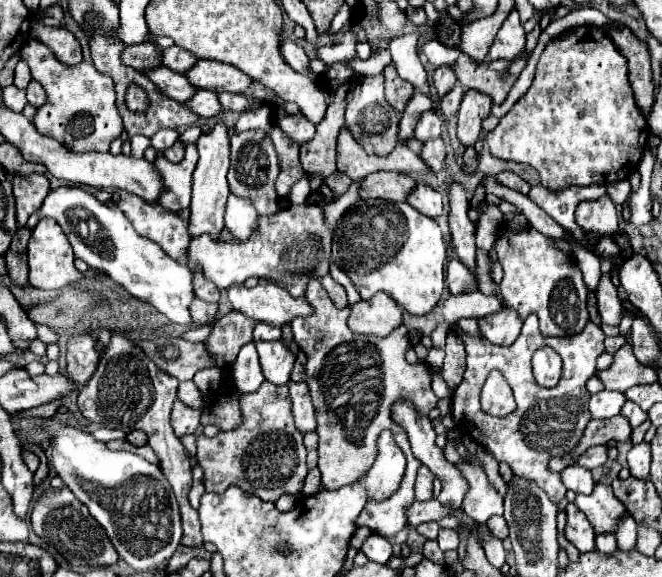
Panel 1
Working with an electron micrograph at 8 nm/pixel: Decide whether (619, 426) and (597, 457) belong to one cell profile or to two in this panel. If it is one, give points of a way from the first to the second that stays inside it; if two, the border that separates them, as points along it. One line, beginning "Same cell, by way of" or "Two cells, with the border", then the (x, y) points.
Two cells, with the border (575, 462), (584, 452), (586, 452), (588, 448), (597, 445), (606, 445)

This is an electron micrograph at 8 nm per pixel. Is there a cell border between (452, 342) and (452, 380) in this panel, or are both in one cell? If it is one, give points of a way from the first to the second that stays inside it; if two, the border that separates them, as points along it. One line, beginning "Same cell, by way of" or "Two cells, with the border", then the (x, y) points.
Same cell, by way of (452, 361)

